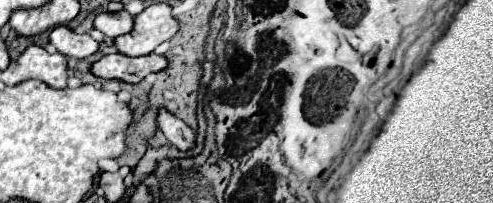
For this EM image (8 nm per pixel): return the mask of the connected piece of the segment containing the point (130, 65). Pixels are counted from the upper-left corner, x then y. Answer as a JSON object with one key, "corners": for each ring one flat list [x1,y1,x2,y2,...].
{"corners":[[108,53,92,65,92,73,102,79,122,79,126,83,140,83,148,73,156,73,166,67,168,67,168,59,156,53,144,57]]}

